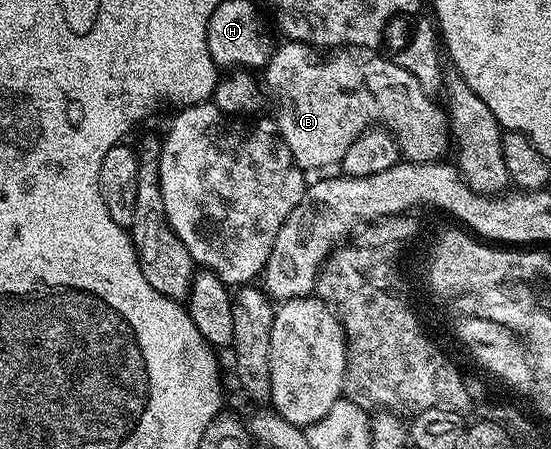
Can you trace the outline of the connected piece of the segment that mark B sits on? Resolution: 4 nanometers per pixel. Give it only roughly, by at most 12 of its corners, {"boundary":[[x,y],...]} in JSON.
{"boundary":[[284,40],[263,67],[305,172],[370,129],[410,162],[450,150],[445,111],[399,61]]}

